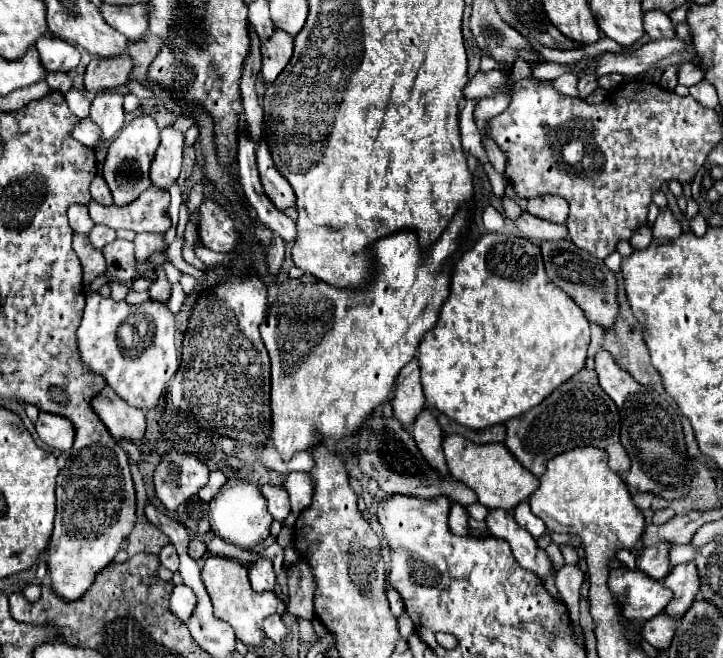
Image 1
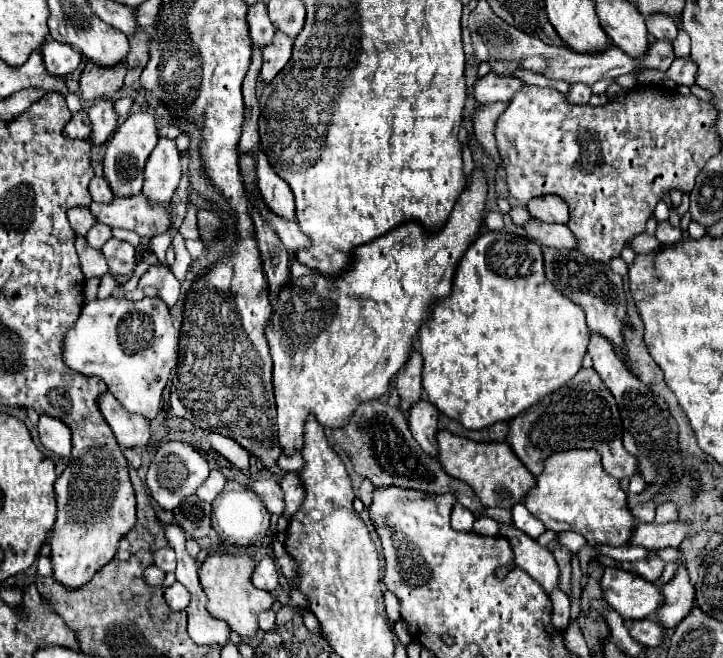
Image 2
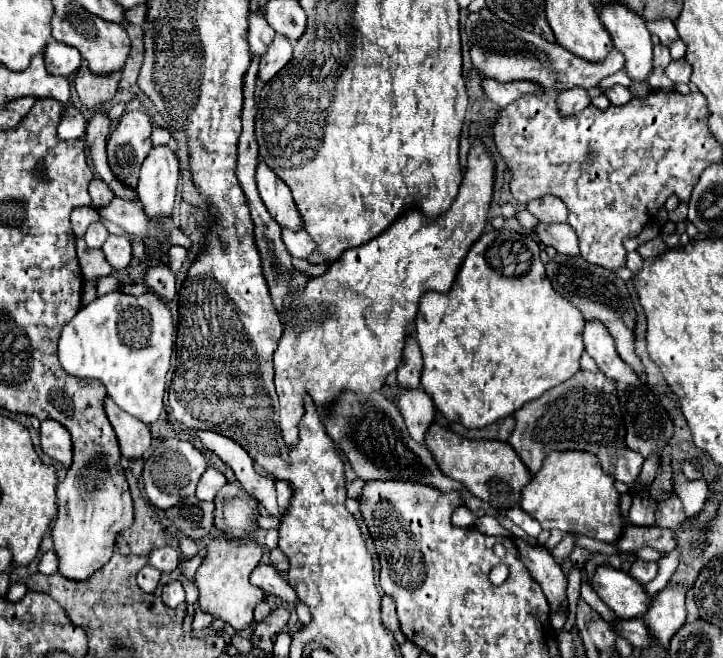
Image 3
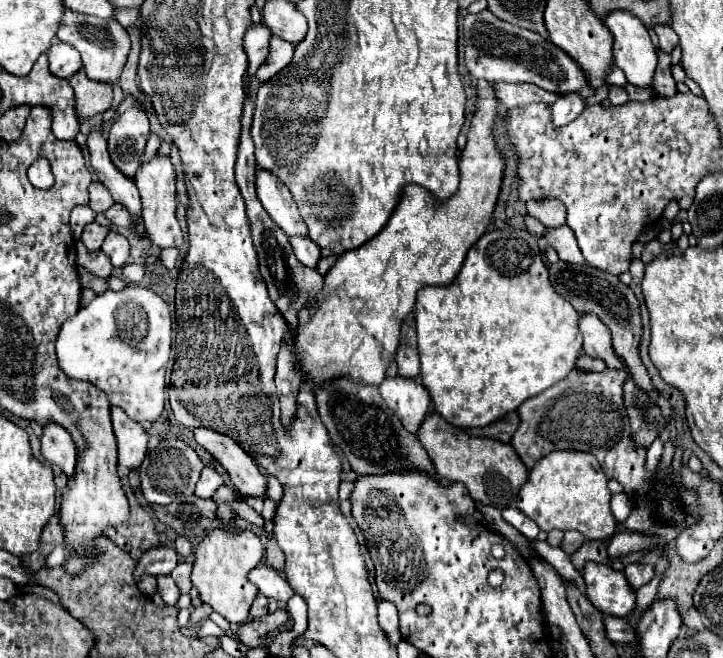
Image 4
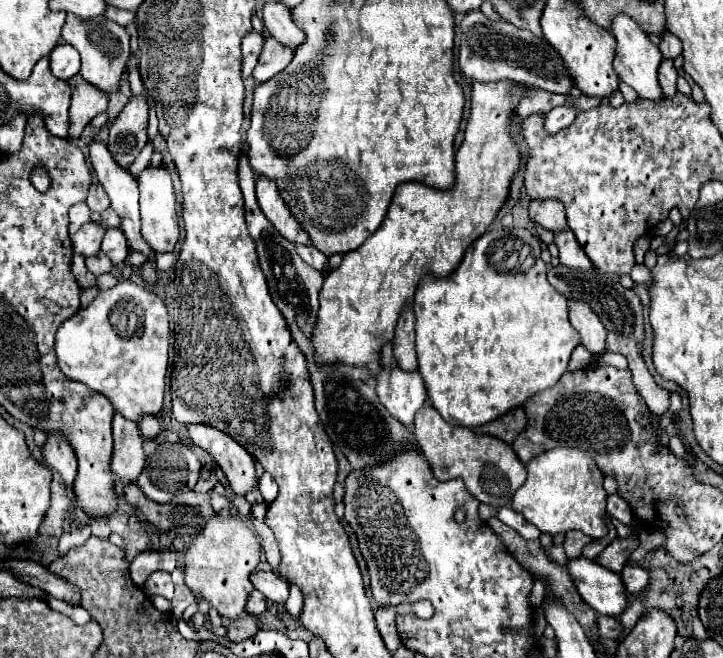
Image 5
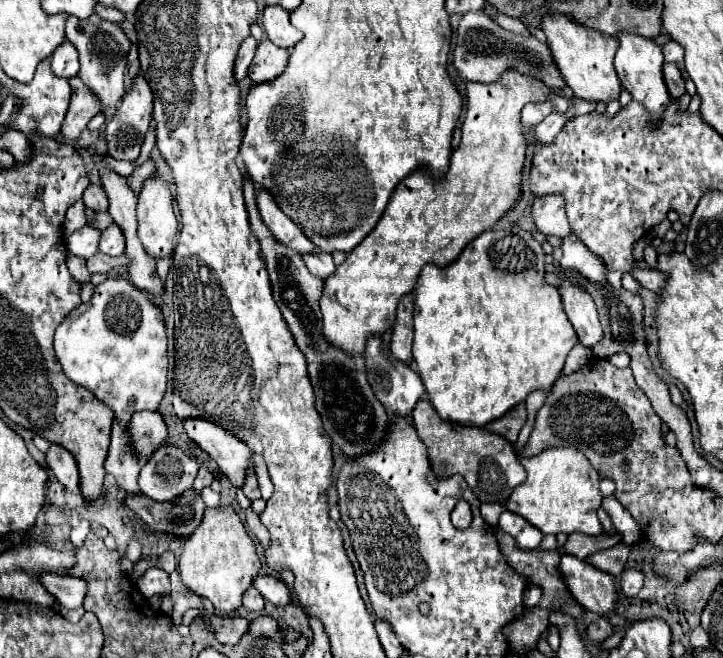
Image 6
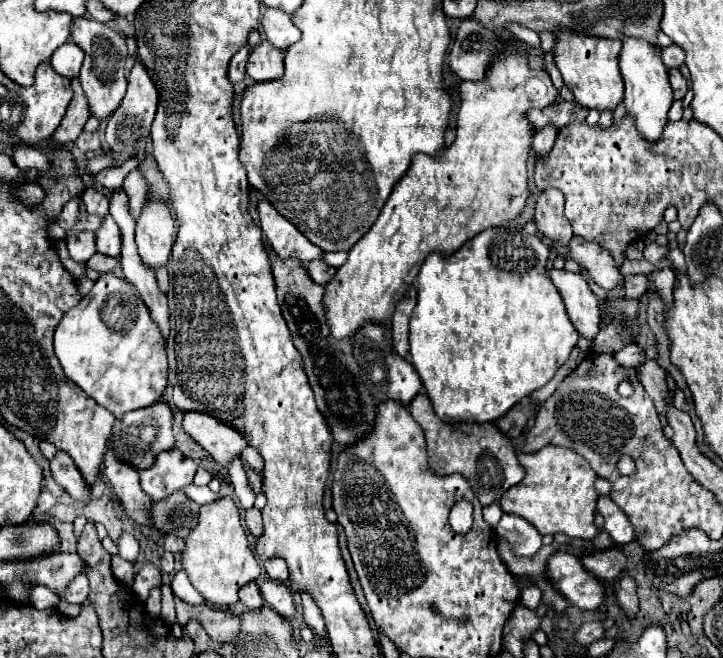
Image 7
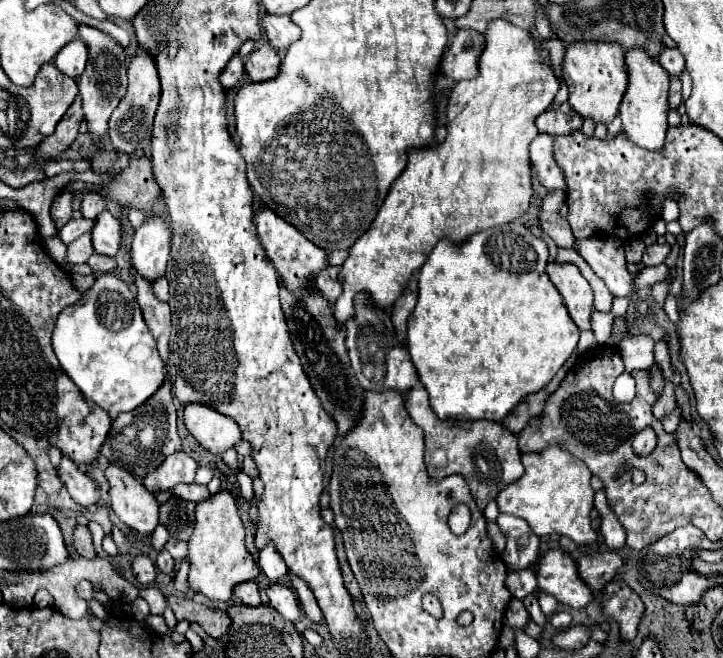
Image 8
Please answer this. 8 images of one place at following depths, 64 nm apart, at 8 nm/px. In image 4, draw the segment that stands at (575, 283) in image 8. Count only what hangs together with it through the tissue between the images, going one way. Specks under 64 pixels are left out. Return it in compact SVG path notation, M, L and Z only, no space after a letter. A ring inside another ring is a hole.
M580 316L580 332L584 336L584 352L592 358L606 362L610 370L626 370L626 364L616 356L612 348L612 336L598 316Z

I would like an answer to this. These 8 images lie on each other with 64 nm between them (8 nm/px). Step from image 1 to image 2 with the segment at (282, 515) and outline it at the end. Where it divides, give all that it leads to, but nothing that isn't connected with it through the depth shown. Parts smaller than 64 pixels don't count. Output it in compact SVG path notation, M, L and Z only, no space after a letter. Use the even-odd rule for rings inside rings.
M260 478L260 480L252 482L250 488L264 500L264 504L266 504L266 508L268 508L270 514L282 516L282 512L286 508L284 506L284 492L282 492L282 488L278 486L276 480L272 480L272 478Z

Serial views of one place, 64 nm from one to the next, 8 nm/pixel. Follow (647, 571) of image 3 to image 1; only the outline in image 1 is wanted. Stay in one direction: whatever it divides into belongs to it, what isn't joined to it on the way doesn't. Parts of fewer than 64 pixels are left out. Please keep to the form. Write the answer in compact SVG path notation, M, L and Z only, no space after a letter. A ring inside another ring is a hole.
M656 542L652 546L642 546L636 556L636 568L648 574L650 578L662 580L672 568L670 558L668 558L670 548L672 548L670 542Z

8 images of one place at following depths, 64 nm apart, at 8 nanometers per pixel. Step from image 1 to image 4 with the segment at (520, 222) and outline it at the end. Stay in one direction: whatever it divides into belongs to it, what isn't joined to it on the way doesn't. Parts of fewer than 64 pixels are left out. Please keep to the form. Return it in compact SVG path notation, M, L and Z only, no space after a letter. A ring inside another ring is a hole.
M564 224L558 228L546 228L544 238L548 240L548 244L558 252L558 256L564 262L584 262L584 256L576 244L576 236L574 232Z

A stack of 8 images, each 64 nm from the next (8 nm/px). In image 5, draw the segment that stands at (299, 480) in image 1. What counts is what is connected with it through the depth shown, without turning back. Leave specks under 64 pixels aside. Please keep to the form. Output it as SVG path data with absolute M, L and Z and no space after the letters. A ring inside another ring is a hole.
M264 472L264 476L259 477L258 489L262 492L265 502L272 502L278 496L278 484L274 482L274 478L268 472Z

